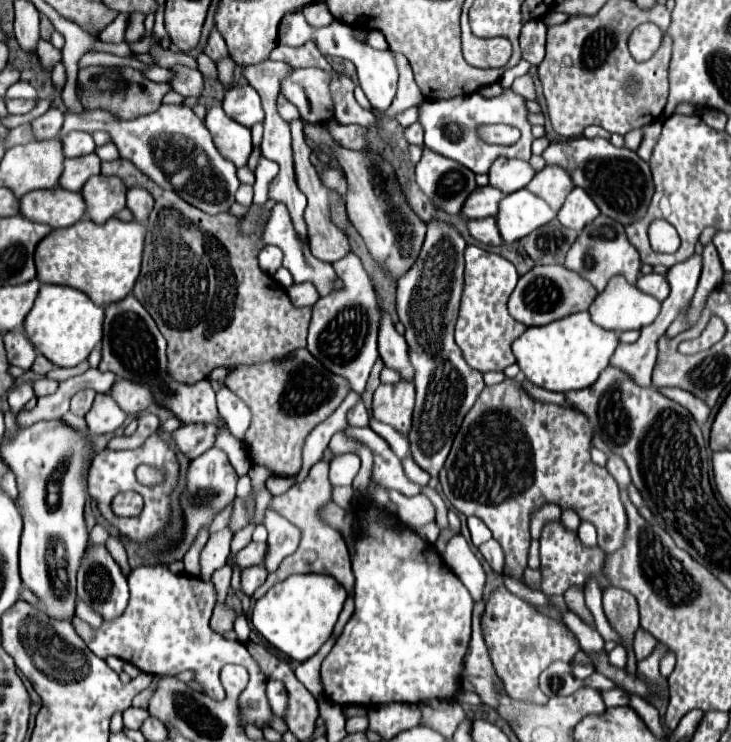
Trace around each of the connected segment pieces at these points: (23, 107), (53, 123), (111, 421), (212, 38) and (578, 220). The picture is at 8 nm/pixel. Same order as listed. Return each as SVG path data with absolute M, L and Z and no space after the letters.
M7 99L7 111L11 115L21 115L21 113L27 113L35 107L37 101L27 101L27 99Z
M55 107L31 121L31 129L33 129L33 135L35 135L37 141L57 139L61 127L63 127L63 113Z
M97 393L89 413L85 415L85 421L91 435L101 435L113 433L117 427L121 427L125 417L125 411L121 411L121 407L109 393Z
M213 29L213 31L211 31L211 35L209 35L207 43L205 43L203 53L205 53L205 55L209 55L213 61L219 61L221 57L225 57L225 55L227 55L227 45L225 45L225 41L223 41L223 37L219 35L219 31L217 31L217 29Z
M575 187L575 189L567 195L563 207L559 209L557 219L561 221L563 227L581 231L581 229L583 229L587 223L591 223L597 215L599 215L599 211L597 211L597 205L593 203L593 199L591 199L581 187Z

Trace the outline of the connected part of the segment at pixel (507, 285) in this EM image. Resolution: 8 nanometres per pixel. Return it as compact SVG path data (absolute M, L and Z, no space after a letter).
M469 245L465 251L465 289L461 311L455 325L455 341L465 353L465 361L477 371L503 371L515 363L511 343L525 331L525 325L515 321L507 311L507 299L517 285L515 265L501 255Z

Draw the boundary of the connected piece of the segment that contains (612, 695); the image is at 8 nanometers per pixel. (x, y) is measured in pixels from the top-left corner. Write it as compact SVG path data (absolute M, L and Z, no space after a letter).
M615 687L615 689L611 689L611 691L603 691L603 699L605 699L605 705L607 705L607 707L629 705L629 695L627 695L621 687Z

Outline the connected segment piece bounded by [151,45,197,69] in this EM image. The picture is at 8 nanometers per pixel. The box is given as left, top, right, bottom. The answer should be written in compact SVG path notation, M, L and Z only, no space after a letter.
M155 45L151 49L151 55L157 59L157 65L161 67L175 67L175 65L185 65L191 69L197 69L197 61L193 57L189 57L187 53L173 53L173 51L165 51L161 49L161 45Z

